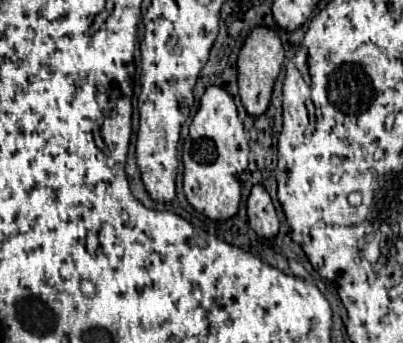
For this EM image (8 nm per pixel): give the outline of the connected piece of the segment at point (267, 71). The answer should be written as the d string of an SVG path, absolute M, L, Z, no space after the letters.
M256 28L252 30L252 34L248 36L246 44L242 46L240 54L238 54L238 88L240 88L240 100L246 108L246 112L254 118L262 116L266 112L266 108L270 106L270 96L272 96L272 88L274 82L280 74L284 62L284 50L280 44L280 38L274 30L270 28Z

